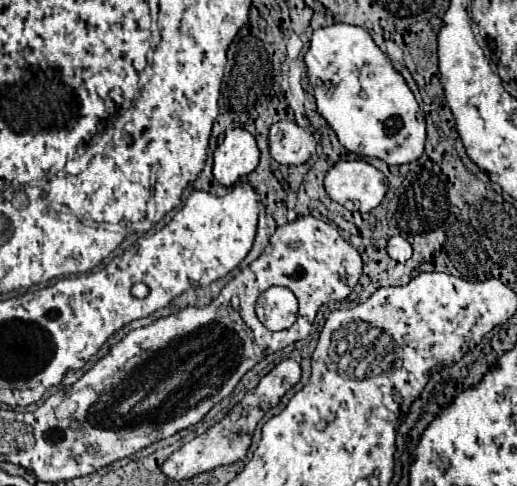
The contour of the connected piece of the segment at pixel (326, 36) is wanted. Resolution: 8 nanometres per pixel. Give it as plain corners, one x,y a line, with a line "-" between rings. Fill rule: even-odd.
331,24
319,28
311,36
311,46
305,54
309,82
315,90
317,110
335,130
339,142
361,156
381,158
391,166
401,166
417,160
425,146
425,118
413,92
407,88
405,78
393,68
391,60
379,50
367,30
351,24

